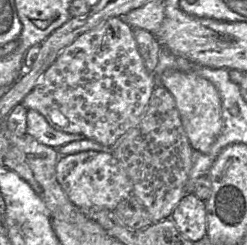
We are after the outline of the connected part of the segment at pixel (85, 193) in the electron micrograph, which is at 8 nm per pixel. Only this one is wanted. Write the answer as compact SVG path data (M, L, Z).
M86 151L62 156L56 164L56 178L68 199L81 211L103 208L112 211L119 202L132 195L132 182L111 152Z

